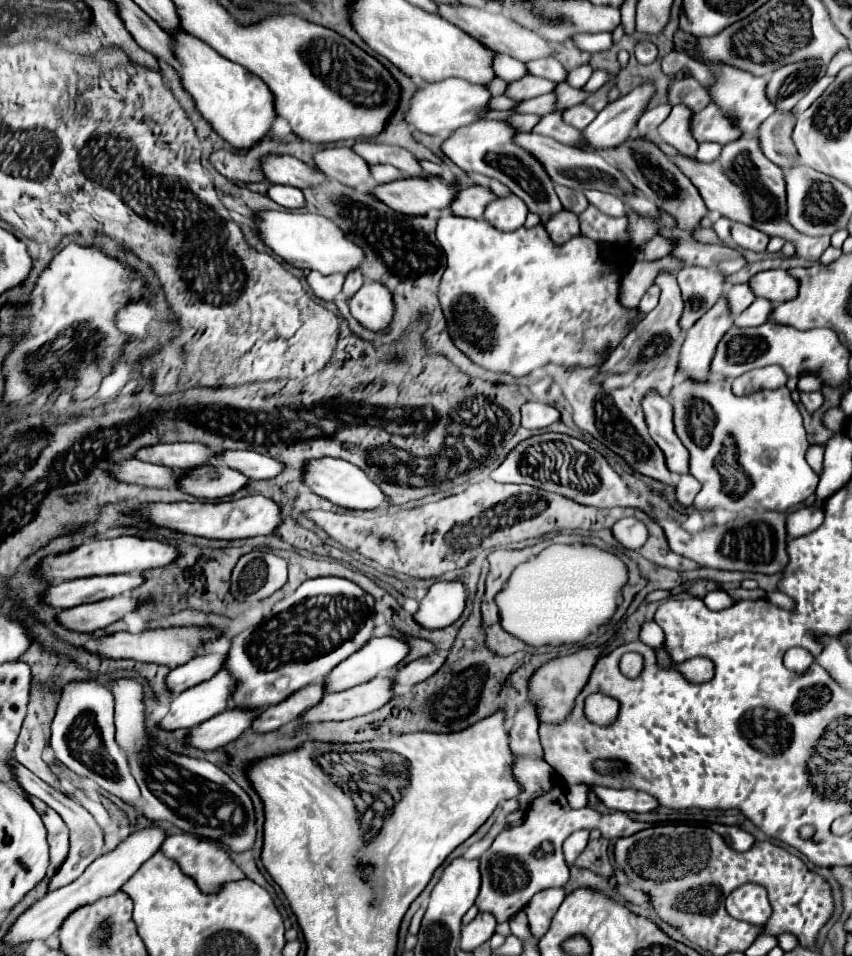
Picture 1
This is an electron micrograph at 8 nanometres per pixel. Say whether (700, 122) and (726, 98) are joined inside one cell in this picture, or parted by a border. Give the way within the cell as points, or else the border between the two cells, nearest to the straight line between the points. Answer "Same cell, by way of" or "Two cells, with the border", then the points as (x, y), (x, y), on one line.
Two cells, with the border (712, 98), (716, 101), (716, 104), (721, 108), (723, 115), (727, 119), (730, 119), (739, 129), (741, 129), (742, 136)

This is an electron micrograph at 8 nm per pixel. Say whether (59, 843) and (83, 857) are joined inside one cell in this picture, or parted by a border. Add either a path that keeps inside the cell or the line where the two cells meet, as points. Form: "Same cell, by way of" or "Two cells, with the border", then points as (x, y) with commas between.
Two cells, with the border (26, 794), (38, 797), (51, 809), (54, 809), (69, 830), (70, 845), (67, 858), (51, 876), (48, 876)

